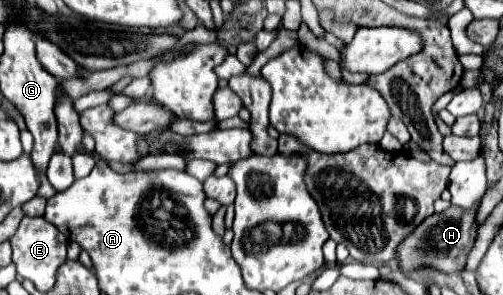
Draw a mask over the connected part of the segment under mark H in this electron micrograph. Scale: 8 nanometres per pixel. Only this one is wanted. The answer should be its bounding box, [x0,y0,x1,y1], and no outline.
[397,206,477,274]

